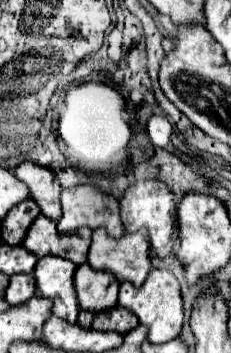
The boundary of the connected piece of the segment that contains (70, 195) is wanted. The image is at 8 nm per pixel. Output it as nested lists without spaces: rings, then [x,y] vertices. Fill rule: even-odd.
[[[74,185],[74,187],[62,189],[60,201],[62,201],[62,219],[58,221],[60,233],[74,233],[78,227],[88,225],[90,229],[106,227],[106,231],[114,239],[124,235],[124,225],[122,225],[122,219],[120,219],[118,201],[112,195],[102,193],[98,187],[94,187],[94,185]]]

